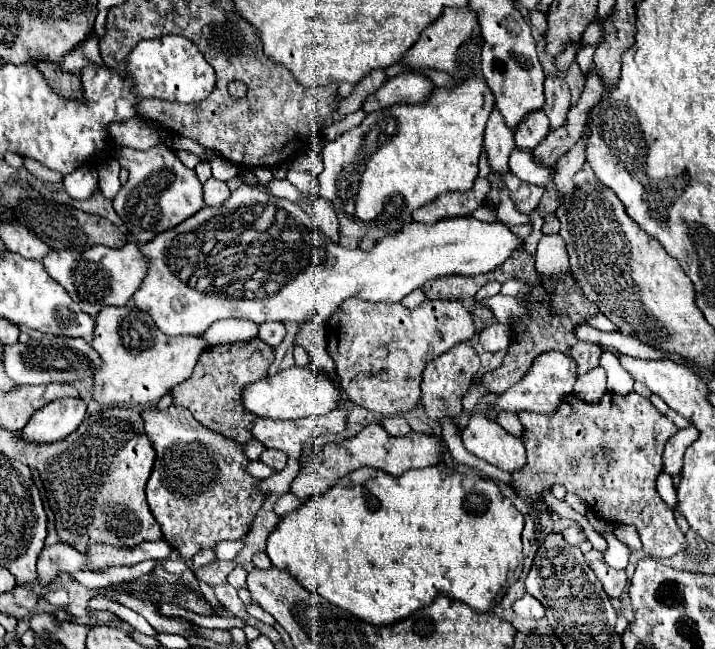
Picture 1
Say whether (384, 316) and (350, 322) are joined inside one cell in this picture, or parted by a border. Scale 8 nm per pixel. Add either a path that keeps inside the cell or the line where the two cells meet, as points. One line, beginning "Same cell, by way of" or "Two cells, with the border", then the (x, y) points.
Same cell, by way of (367, 325)

